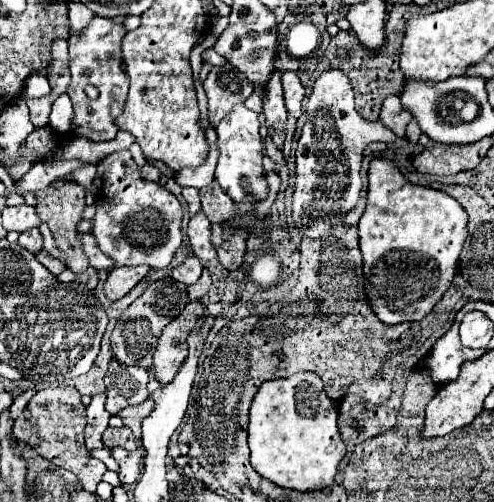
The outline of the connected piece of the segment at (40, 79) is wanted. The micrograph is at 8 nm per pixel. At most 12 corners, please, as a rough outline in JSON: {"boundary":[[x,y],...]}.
{"boundary":[[39,73],[25,79],[25,97],[45,97],[51,91]]}

